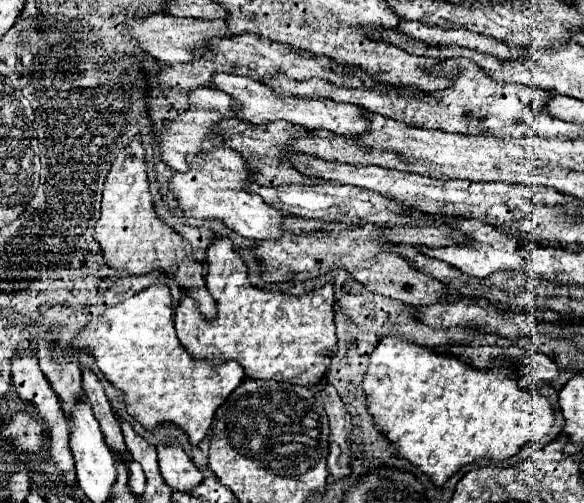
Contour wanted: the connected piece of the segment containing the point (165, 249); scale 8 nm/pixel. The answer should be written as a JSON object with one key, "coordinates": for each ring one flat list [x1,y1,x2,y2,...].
{"coordinates":[[134,136,130,140,130,144,126,144,114,158,112,168,106,176,104,182,104,192,102,192,102,214,100,220,96,222,96,240,104,252,104,258,110,266,114,268,122,268,128,274,146,274,152,270,164,270,172,276,176,276,176,282,180,284,180,288,186,290,196,290,202,288,202,302,200,302,200,310,204,314,210,314,210,318,216,314,216,304,214,298,210,298,208,288,206,288,206,262,198,262,192,254,190,242,176,232,172,226,168,226,156,212,154,208,154,200,150,194,150,182,148,182,148,172,146,172,146,152,144,152,144,144,140,140,140,136]]}

